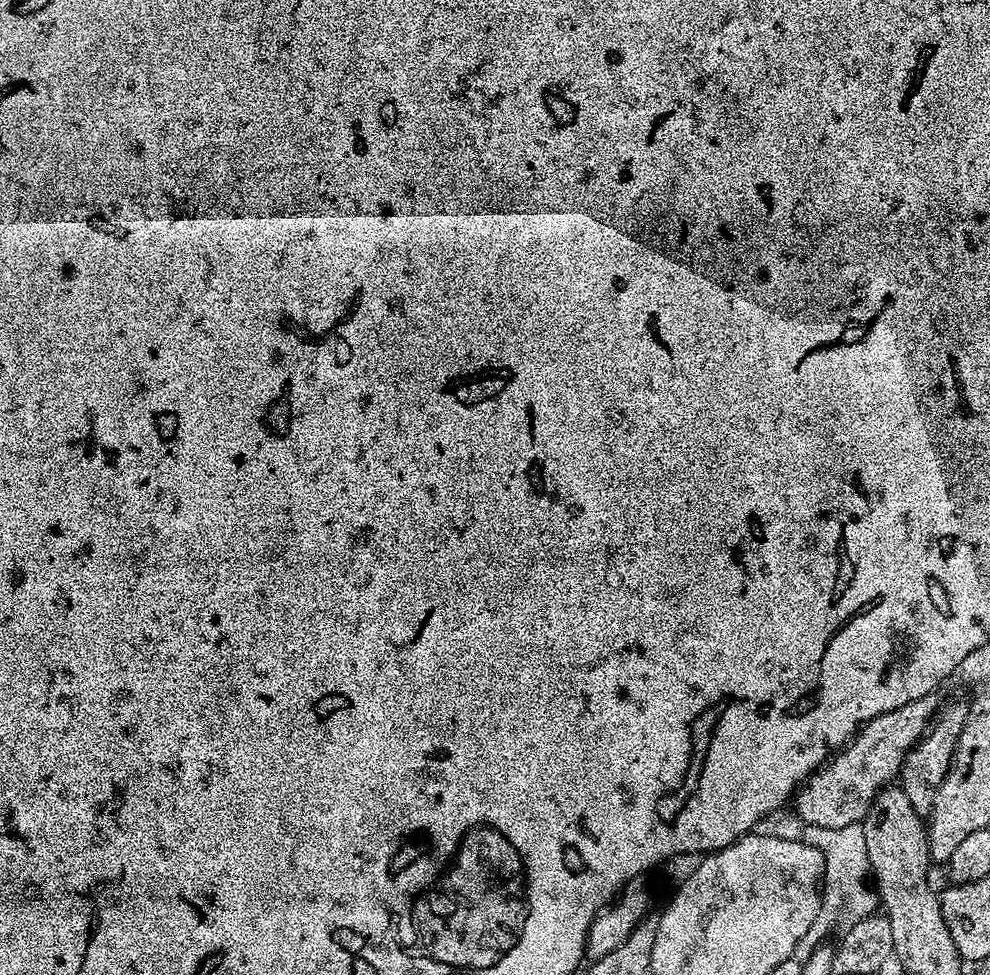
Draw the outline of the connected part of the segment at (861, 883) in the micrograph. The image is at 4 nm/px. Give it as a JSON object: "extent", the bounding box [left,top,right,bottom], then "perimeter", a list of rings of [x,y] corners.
{"extent":[796,824,878,958],"perimeter":[[[860,824],[827,828],[826,826],[807,826],[803,829],[804,843],[814,846],[824,859],[824,875],[822,877],[822,895],[818,918],[814,918],[814,926],[806,930],[802,942],[798,942],[796,956],[803,958],[810,955],[829,939],[828,931],[839,920],[851,922],[864,916],[871,916],[877,911],[878,897],[870,887],[870,869],[866,858],[866,834]]]}

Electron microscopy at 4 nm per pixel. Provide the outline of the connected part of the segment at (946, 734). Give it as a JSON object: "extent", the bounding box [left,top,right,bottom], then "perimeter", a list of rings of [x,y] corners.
{"extent":[899,699,968,817],"perimeter":[[[967,699],[956,700],[953,704],[945,703],[936,713],[936,719],[932,721],[924,737],[908,751],[904,764],[900,768],[899,783],[903,787],[906,798],[910,798],[910,806],[914,806],[914,810],[918,810],[918,814],[922,817],[927,817],[934,806],[934,794],[950,770],[950,762],[954,758],[958,738],[962,734],[962,726],[966,726],[968,706]]]}

